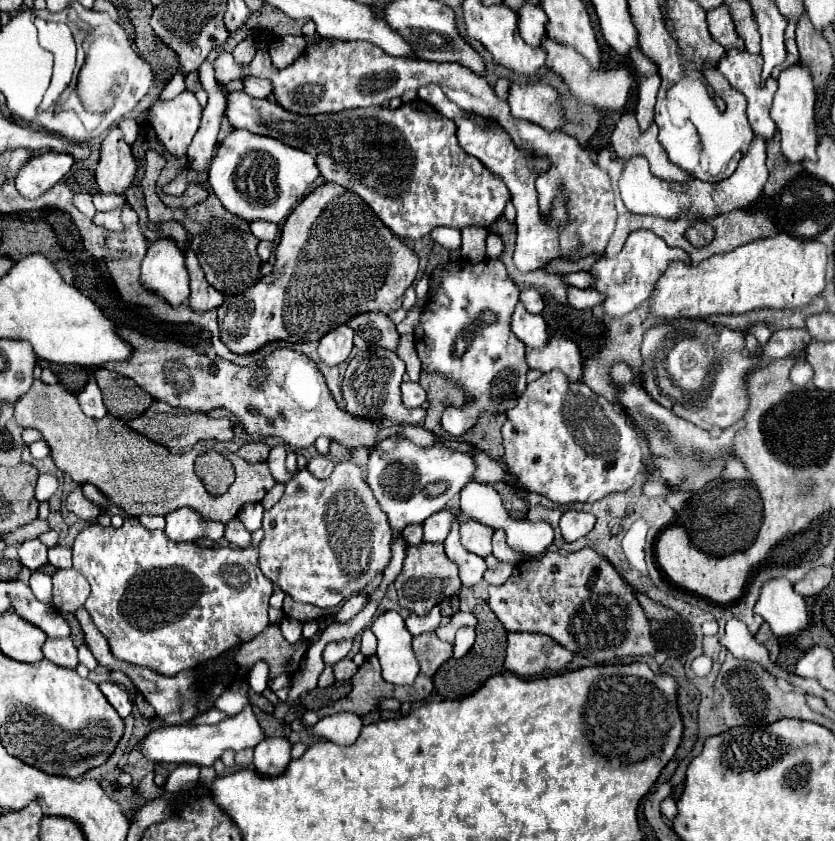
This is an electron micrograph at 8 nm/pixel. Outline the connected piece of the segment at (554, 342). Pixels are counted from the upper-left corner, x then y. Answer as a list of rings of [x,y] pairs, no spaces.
[[[550,336],[548,344],[540,350],[526,350],[526,362],[530,368],[550,372],[562,370],[568,380],[576,382],[582,378],[582,356],[578,346],[566,336]]]

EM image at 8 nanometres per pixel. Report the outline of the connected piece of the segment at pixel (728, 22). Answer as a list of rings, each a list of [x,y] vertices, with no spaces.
[[[722,4],[716,10],[708,12],[708,26],[710,34],[724,46],[724,48],[744,48],[740,36],[736,36],[736,28],[732,24],[732,16],[728,16],[728,4]]]

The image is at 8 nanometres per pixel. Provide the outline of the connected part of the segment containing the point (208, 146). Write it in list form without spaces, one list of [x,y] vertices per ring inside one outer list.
[[[204,62],[200,66],[200,82],[204,90],[208,92],[208,104],[202,112],[200,128],[188,146],[188,162],[190,168],[196,172],[208,170],[212,162],[212,152],[218,142],[218,130],[220,130],[220,120],[224,118],[224,92],[220,90],[218,80],[214,78],[214,66],[210,62]]]

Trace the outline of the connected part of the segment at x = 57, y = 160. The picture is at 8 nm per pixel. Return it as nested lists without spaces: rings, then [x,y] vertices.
[[[46,152],[34,156],[16,176],[16,188],[24,198],[38,198],[50,190],[74,164],[74,158],[68,154]]]

